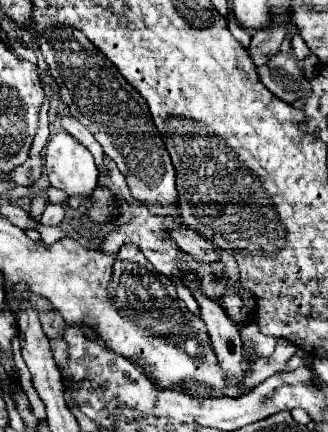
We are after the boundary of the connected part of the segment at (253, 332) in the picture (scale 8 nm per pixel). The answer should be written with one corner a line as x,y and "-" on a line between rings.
250,323
240,330
243,343
248,347
249,354
269,357
275,350
277,338
263,335
256,323

